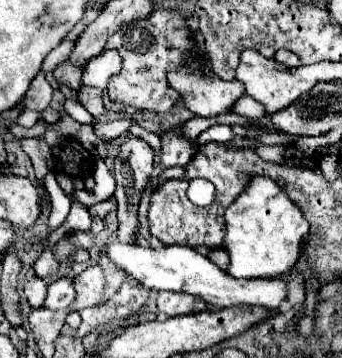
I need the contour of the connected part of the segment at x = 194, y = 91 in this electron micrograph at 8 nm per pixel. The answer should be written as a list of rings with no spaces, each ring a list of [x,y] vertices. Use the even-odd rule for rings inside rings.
[[[198,55],[190,57],[182,67],[172,71],[168,75],[168,83],[170,83],[170,87],[174,87],[180,93],[182,103],[196,117],[202,117],[202,115],[214,115],[216,117],[216,115],[228,113],[232,109],[232,105],[244,95],[244,83],[240,83],[236,79],[234,81],[224,81],[224,79],[216,77],[212,71],[208,71],[206,63]],[[202,109],[204,109],[204,113],[202,113]]]

